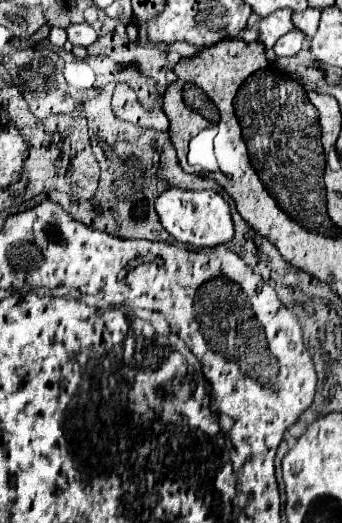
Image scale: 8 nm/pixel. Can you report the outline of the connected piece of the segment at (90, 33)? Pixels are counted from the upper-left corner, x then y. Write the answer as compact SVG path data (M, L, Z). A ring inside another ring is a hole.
M73 24L67 28L67 38L73 46L89 46L97 40L97 34L89 24Z

